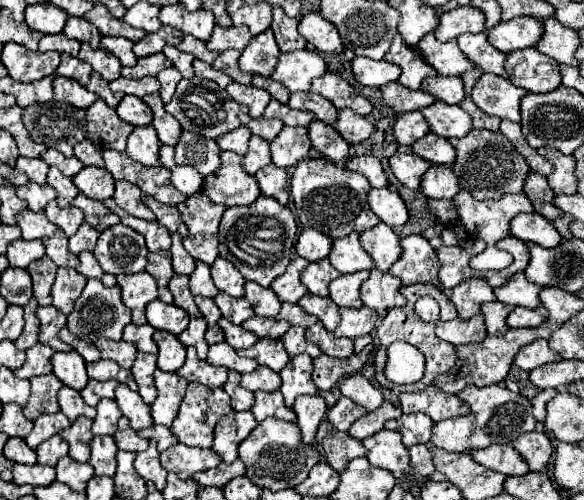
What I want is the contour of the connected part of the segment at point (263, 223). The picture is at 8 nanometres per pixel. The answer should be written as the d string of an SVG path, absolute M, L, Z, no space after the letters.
M260 196L250 206L228 208L220 222L220 258L232 262L236 270L246 278L262 286L270 286L292 260L292 248L296 238L296 220L288 206L278 204L274 198Z

